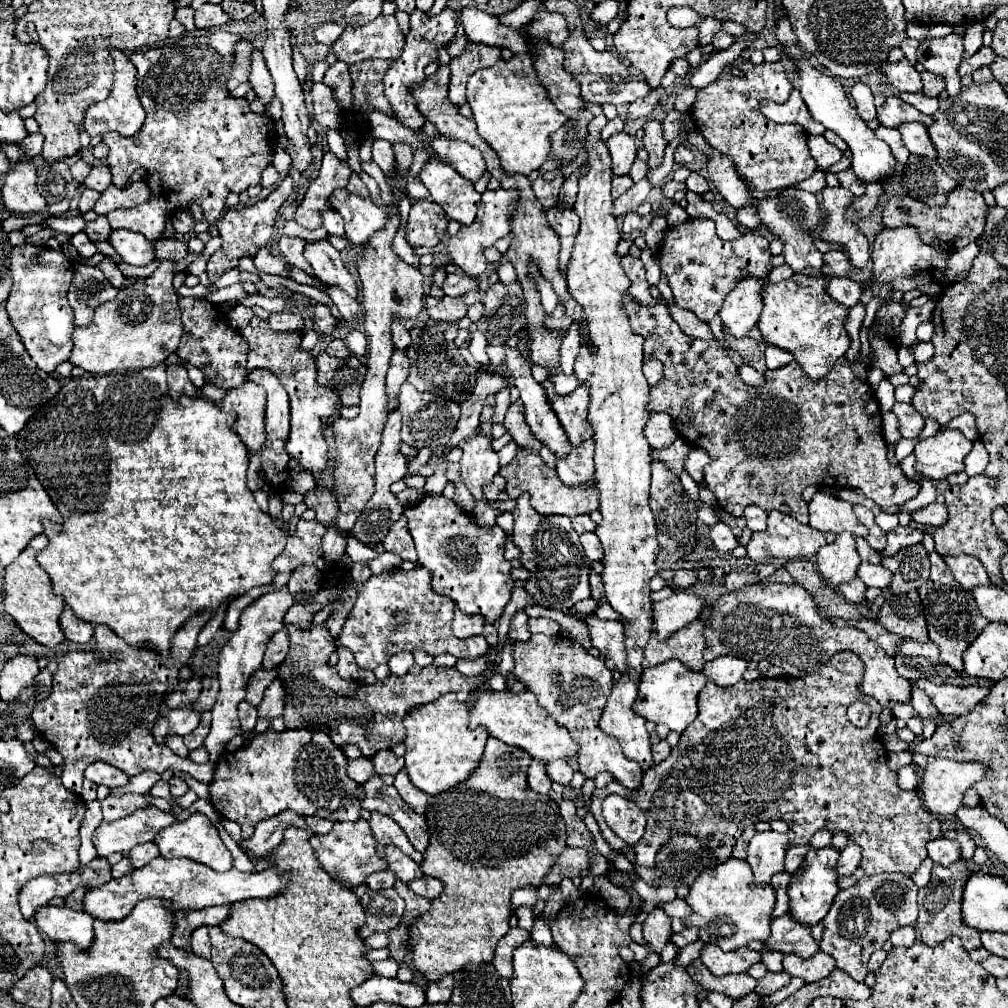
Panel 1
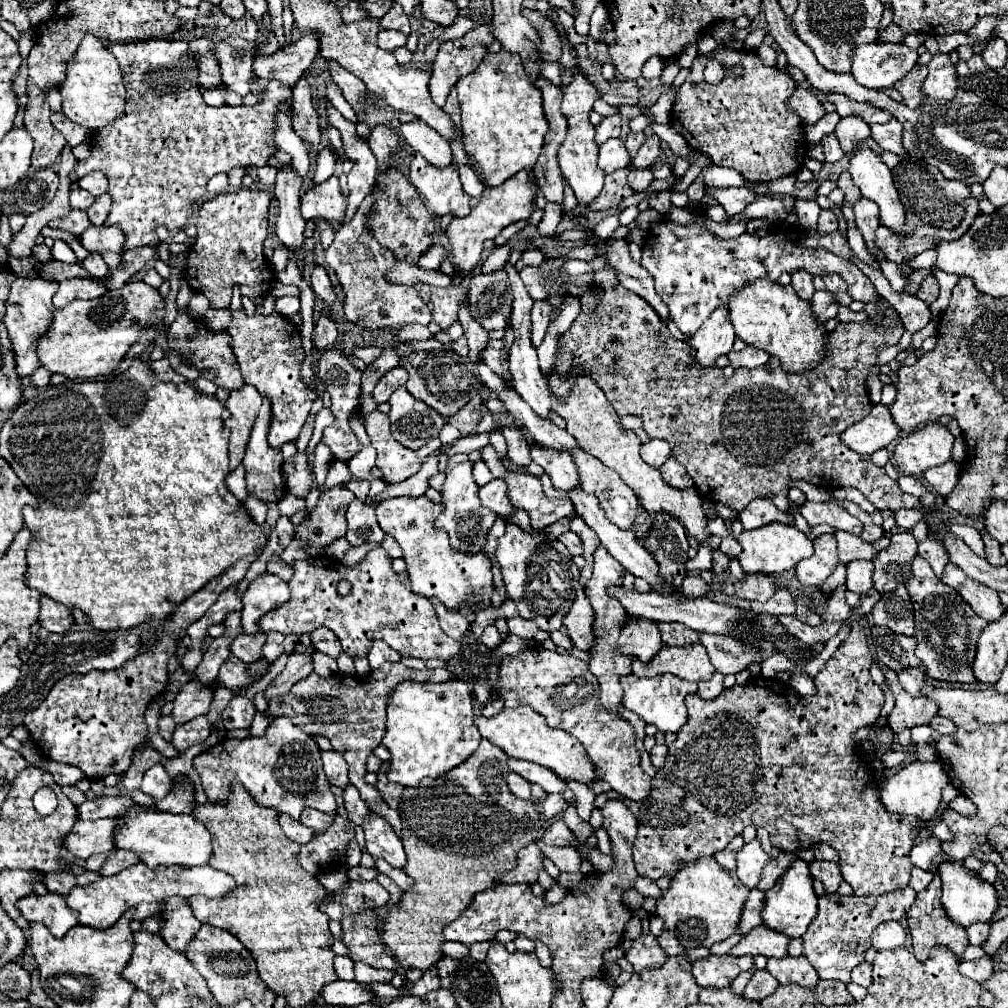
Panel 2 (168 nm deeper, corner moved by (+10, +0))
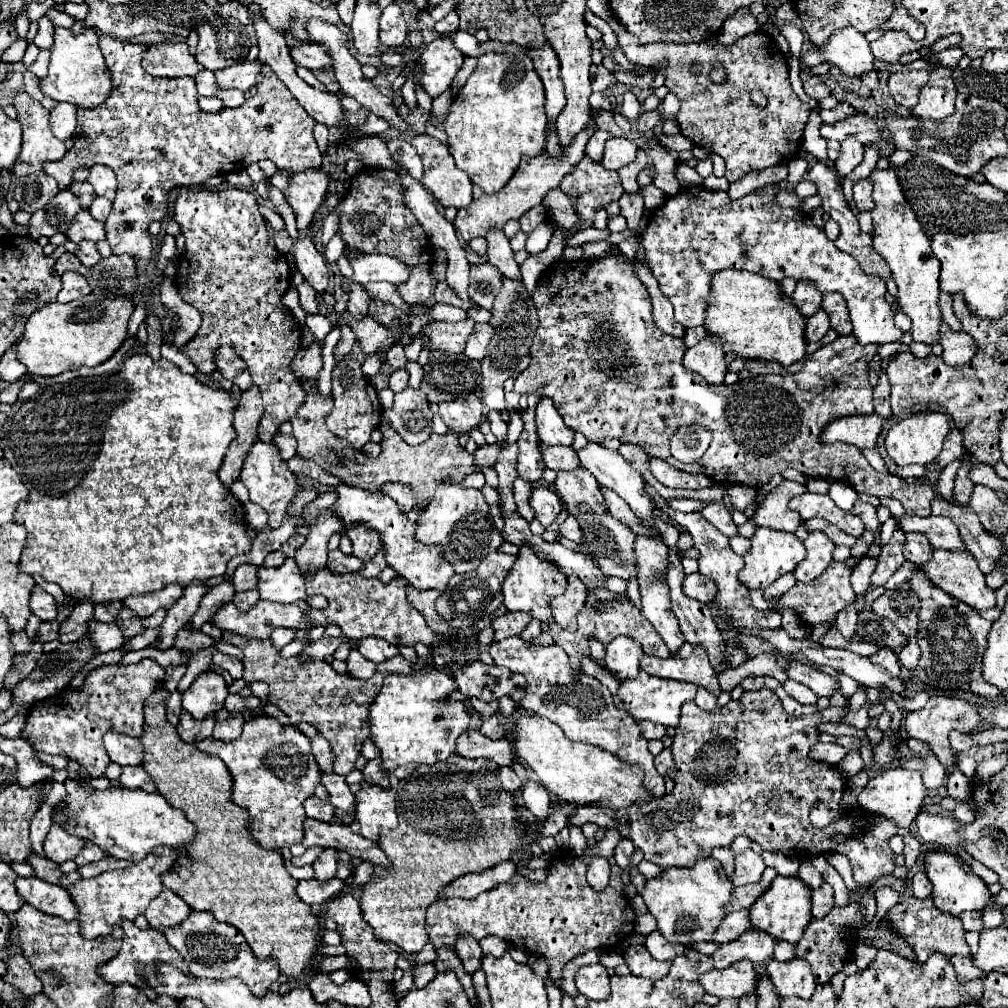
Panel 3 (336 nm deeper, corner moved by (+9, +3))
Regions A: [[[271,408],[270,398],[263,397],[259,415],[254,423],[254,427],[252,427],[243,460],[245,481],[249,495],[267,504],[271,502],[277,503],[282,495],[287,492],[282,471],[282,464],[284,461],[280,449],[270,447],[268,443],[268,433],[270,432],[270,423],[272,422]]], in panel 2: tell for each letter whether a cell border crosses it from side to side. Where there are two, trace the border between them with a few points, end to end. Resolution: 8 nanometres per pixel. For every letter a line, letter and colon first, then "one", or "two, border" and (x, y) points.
A: one

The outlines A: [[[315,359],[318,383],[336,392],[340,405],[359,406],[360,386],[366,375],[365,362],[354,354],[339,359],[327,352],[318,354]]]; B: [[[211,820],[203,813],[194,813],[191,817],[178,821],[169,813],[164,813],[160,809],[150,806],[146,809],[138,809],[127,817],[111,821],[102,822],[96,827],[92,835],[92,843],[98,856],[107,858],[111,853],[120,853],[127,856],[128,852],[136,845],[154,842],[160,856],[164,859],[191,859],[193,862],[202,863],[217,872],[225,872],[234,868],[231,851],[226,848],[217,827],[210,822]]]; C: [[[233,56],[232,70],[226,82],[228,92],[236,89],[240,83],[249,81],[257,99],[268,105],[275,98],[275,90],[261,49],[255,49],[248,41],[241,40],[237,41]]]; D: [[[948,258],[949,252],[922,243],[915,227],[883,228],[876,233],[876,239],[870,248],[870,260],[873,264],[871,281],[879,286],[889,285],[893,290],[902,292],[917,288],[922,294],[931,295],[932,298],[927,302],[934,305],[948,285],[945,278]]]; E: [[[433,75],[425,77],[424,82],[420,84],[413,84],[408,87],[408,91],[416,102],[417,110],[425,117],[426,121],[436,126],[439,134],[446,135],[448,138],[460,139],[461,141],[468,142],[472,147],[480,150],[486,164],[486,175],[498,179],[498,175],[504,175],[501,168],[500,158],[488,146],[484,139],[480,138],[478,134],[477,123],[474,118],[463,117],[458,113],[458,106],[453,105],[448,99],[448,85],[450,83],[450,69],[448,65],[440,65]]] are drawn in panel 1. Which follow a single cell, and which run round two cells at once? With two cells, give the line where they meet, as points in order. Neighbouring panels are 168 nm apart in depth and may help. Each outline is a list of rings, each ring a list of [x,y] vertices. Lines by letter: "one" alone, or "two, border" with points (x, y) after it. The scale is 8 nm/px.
A: one
B: two, border (177, 820), (162, 828), (154, 836), (153, 841)
C: two, border (252, 47), (249, 64), (247, 80)
D: one
E: one

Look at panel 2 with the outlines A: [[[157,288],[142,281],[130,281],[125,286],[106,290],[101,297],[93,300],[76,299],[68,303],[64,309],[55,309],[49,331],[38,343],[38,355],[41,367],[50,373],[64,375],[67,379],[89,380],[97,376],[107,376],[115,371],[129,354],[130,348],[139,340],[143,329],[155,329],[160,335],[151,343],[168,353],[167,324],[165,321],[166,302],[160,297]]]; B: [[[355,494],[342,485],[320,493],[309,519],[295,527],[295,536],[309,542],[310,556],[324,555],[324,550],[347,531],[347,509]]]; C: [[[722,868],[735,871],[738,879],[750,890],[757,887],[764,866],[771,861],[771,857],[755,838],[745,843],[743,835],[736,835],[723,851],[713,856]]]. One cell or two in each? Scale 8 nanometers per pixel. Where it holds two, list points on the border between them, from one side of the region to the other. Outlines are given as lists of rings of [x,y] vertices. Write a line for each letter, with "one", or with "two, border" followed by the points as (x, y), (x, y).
A: one
B: one
C: two, border (745, 843), (736, 853), (735, 870)

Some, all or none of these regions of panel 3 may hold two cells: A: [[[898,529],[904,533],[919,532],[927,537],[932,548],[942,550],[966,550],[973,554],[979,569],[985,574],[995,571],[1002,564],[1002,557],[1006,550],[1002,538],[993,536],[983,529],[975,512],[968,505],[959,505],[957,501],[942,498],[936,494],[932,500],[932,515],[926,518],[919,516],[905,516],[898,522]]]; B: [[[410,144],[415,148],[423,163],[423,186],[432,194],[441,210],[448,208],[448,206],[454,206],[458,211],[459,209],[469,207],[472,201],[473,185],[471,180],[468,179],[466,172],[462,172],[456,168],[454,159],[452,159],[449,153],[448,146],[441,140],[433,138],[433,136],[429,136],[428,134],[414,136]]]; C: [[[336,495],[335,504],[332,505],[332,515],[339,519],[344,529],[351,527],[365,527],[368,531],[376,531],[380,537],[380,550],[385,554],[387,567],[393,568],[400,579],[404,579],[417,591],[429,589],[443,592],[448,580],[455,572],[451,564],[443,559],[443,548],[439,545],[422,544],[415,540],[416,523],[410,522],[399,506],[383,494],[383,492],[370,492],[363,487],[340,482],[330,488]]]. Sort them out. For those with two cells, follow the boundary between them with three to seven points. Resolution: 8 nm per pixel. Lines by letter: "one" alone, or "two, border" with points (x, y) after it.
A: two, border (932, 515), (943, 515), (949, 519), (954, 524), (966, 548)
B: one
C: one

